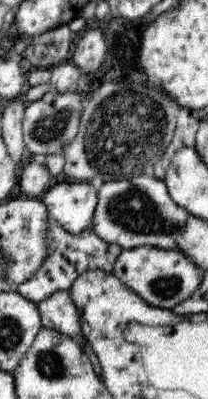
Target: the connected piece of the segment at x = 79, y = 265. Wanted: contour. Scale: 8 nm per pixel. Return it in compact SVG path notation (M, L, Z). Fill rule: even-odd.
M49 219L49 230L47 231L47 243L49 243L49 256L37 269L37 272L25 281L17 285L16 292L24 298L39 304L52 293L69 290L78 276L85 271L100 269L104 272L114 271L116 260L123 247L120 245L106 243L90 228L86 228L80 235L72 235L66 231L54 219Z

